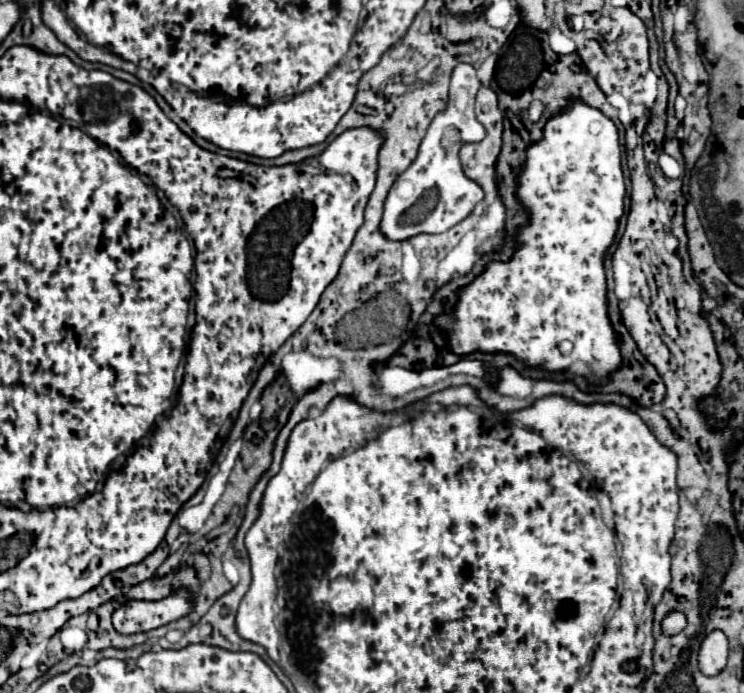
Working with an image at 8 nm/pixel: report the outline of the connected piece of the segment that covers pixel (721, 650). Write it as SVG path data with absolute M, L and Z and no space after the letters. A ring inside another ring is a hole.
M720 630L710 632L700 646L700 654L698 654L700 670L706 676L716 676L724 670L726 660L728 660L728 638Z

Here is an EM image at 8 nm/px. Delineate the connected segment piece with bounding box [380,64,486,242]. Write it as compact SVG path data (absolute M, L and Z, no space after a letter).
M458 64L454 68L450 80L448 108L432 120L422 140L418 158L404 174L396 178L396 182L392 184L386 196L384 214L380 222L380 232L384 234L384 238L392 242L400 242L422 232L424 234L446 232L448 228L468 218L474 212L474 206L484 200L484 190L480 188L480 184L476 184L462 172L458 160L460 144L480 142L486 136L484 126L474 118L474 98L480 86L482 84L476 76L474 66Z

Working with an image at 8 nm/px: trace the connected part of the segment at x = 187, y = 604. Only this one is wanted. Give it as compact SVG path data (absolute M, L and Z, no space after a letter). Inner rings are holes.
M184 590L156 602L130 600L128 604L120 606L112 614L112 626L122 636L148 632L152 628L158 628L182 618L184 614L190 612L190 608L192 608L190 596Z

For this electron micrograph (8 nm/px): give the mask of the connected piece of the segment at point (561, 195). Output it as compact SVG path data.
M574 100L570 110L554 116L546 122L544 126L544 136L540 140L540 144L532 144L528 148L528 160L526 160L526 168L524 172L520 172L520 192L516 192L520 196L520 202L524 204L524 208L528 208L530 212L530 224L520 232L518 240L520 246L514 252L510 262L492 262L488 264L488 270L484 274L480 274L472 284L468 284L466 288L458 290L458 306L454 314L442 314L436 318L436 324L440 328L444 328L448 332L448 340L450 340L450 348L456 354L470 354L476 350L484 350L484 352L510 352L514 356L518 356L522 362L526 362L528 366L544 366L546 370L568 370L576 360L582 360L588 370L590 376L596 382L606 382L606 376L616 370L620 366L620 350L616 344L616 334L612 330L612 324L608 320L608 310L606 310L606 276L602 272L604 268L604 254L608 250L608 246L614 240L616 228L618 228L618 220L624 212L624 194L626 194L626 186L624 186L624 174L622 174L622 166L620 166L620 144L618 144L618 130L614 126L612 120L608 120L600 110L586 106L580 100Z

